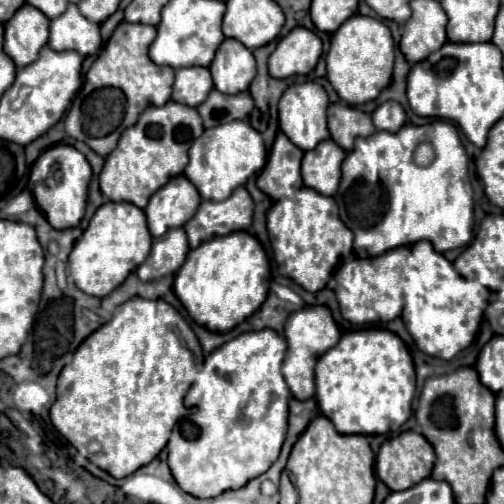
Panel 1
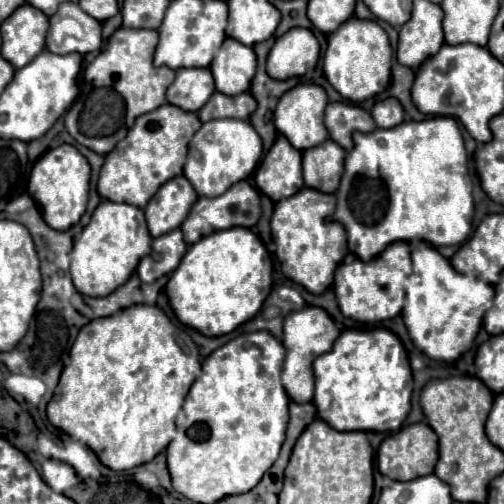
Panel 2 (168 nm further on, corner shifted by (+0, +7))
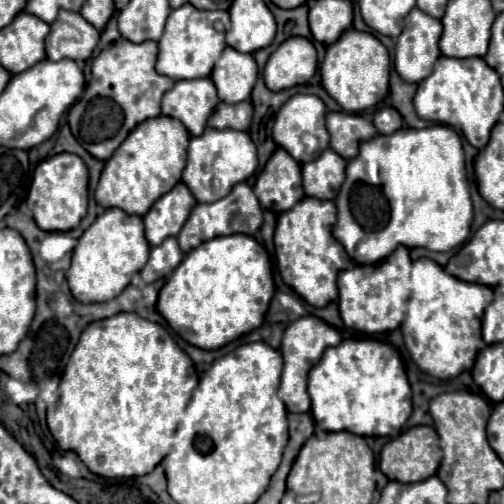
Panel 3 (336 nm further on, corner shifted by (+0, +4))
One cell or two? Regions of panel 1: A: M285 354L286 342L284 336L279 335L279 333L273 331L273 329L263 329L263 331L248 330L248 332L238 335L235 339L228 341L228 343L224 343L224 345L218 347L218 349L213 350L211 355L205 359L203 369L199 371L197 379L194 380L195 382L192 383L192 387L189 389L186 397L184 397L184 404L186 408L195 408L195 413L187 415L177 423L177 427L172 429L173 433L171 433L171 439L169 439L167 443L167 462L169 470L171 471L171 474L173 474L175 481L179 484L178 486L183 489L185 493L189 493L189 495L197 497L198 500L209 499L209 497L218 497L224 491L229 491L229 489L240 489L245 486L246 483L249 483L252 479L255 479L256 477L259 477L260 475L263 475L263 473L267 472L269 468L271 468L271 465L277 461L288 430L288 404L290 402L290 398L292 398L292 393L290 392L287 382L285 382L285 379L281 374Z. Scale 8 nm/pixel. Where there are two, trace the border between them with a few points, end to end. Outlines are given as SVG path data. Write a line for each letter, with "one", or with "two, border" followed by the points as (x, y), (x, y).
A: one

